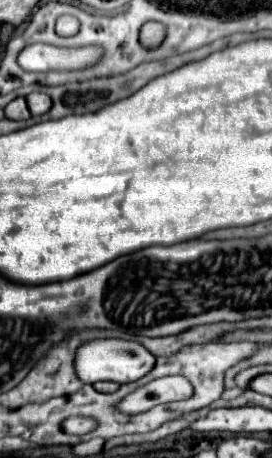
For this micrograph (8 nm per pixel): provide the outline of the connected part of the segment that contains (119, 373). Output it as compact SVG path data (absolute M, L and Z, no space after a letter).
M90 339L76 349L74 357L74 371L82 383L96 383L96 381L116 381L116 383L130 383L146 375L154 367L154 355L146 351L138 341L126 339Z

